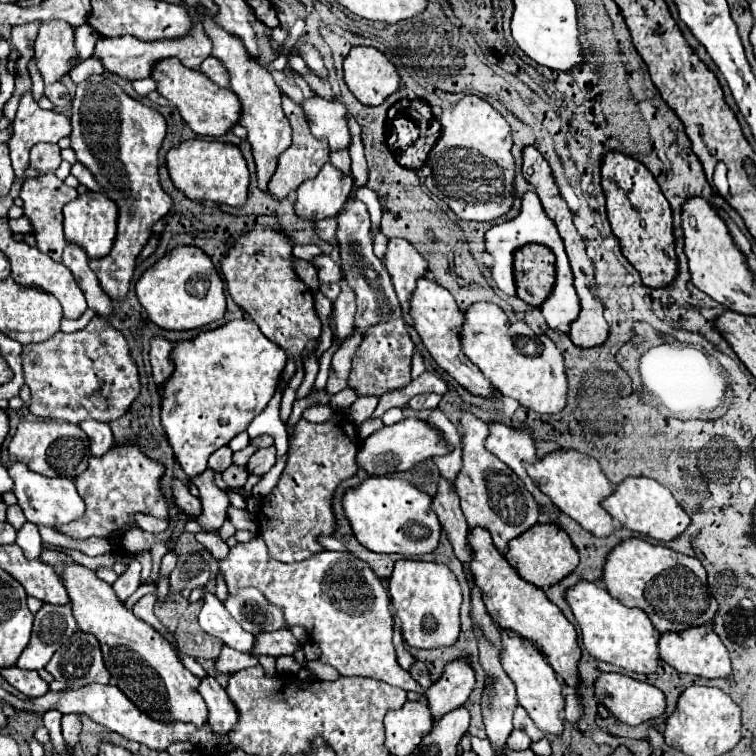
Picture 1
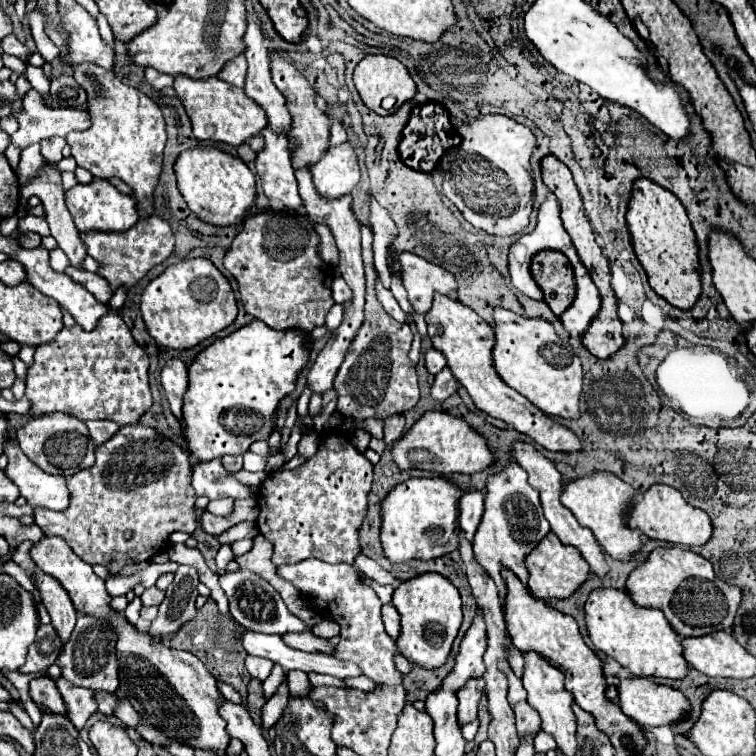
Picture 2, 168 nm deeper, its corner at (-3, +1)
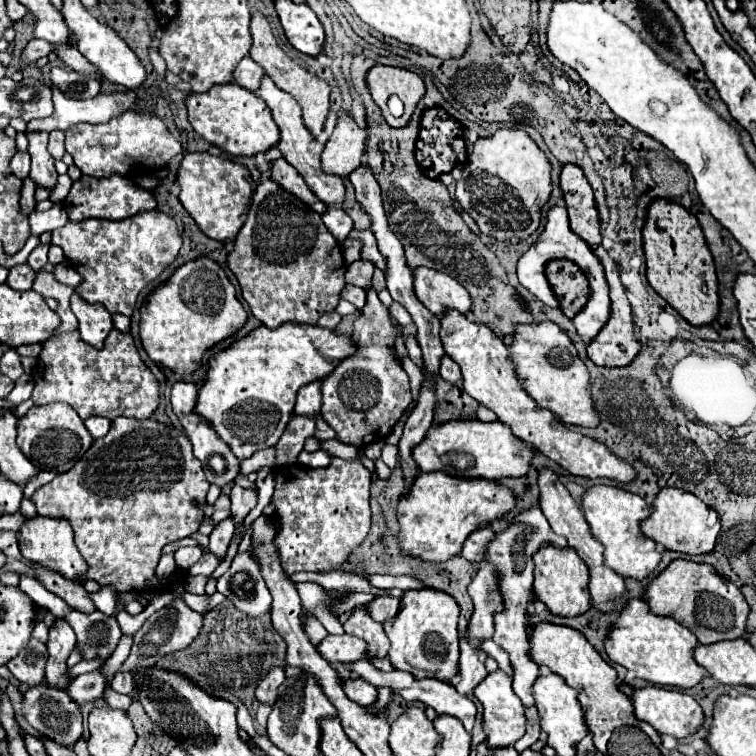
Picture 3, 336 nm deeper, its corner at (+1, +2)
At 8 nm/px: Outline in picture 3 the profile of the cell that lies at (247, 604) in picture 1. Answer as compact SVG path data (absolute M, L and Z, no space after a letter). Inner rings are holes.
M246 553L234 557L230 569L218 579L218 591L252 619L270 613L270 591L262 579L260 567Z

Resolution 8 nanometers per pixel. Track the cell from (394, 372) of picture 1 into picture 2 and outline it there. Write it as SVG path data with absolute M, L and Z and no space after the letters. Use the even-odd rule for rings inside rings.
M362 226L362 258L366 268L366 316L334 378L334 388L338 392L336 410L346 418L356 418L358 422L366 418L384 420L392 414L404 414L406 410L414 408L420 398L416 368L408 360L412 330L408 324L396 322L376 298L378 274L374 270L372 232L366 226Z

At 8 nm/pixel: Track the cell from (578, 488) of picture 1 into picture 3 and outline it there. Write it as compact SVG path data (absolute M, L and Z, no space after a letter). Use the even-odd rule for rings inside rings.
M594 485L584 491L580 511L586 517L594 539L598 539L606 549L606 565L618 575L644 579L658 565L660 551L656 549L656 543L646 539L640 531L640 521L650 515L650 505L642 497L616 485Z

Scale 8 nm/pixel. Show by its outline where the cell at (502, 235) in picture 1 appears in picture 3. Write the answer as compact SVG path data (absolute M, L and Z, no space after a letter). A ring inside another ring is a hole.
M554 205L554 207L548 209L544 231L540 233L538 241L520 257L520 261L518 261L518 273L516 273L518 281L524 285L524 277L534 277L534 273L542 275L542 269L544 269L544 265L550 259L570 259L578 267L582 267L584 275L588 277L590 289L592 289L590 291L590 299L588 299L590 307L592 307L592 321L600 321L600 329L602 329L604 323L608 321L608 315L610 315L610 297L608 297L608 285L606 285L606 279L604 279L602 265L598 263L598 257L590 251L590 247L578 235L572 233L572 229L568 227L568 213L560 205Z

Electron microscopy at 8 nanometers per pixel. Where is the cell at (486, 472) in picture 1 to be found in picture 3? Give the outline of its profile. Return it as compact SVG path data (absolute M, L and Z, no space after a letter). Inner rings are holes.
M532 503L528 509L522 509L514 519L508 521L506 529L502 533L496 533L494 539L486 545L484 561L494 565L496 577L498 577L498 589L502 597L504 609L494 615L494 643L500 645L508 655L514 669L514 683L512 689L520 697L524 709L534 705L532 699L532 683L538 677L538 665L528 657L528 641L526 641L526 607L532 599L532 581L534 581L534 561L532 555L542 547L542 543L552 543L560 547L568 547L564 537L558 537L552 529L548 519L544 517L538 503Z

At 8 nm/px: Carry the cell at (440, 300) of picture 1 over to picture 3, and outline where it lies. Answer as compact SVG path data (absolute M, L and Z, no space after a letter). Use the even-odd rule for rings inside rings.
M446 311L446 315L440 315L440 325L442 325L440 339L444 351L462 369L464 391L470 397L474 397L480 405L494 411L498 421L508 425L518 439L530 443L534 449L542 451L546 457L562 465L572 475L582 475L590 479L608 477L616 481L632 481L636 477L636 471L632 469L630 463L612 455L602 443L582 433L570 431L548 409L540 409L534 403L534 399L530 399L530 395L522 389L522 385L514 377L514 365L508 359L506 345L494 335L494 331L490 331L490 327L474 323L458 311Z

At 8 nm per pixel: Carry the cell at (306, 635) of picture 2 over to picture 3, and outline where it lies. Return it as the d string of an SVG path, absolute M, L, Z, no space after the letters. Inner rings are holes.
M328 635L322 643L316 645L316 649L330 663L336 663L336 661L348 663L348 661L364 659L366 643L362 639L350 637L350 635L338 635L338 637Z

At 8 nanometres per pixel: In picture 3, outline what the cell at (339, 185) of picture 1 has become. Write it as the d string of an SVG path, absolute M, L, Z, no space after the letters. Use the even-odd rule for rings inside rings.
M350 115L340 117L322 151L322 169L330 175L348 177L358 165L362 165L366 137L368 131L360 129Z

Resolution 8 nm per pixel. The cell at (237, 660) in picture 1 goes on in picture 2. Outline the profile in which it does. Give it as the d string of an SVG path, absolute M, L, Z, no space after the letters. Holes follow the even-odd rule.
M248 656L246 658L246 668L248 668L248 672L250 672L252 678L264 682L270 676L270 672L272 672L274 662L266 660L266 658L258 658L258 656Z

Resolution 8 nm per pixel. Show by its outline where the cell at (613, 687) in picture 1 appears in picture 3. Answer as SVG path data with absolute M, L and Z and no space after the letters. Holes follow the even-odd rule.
M648 685L648 687L640 687L640 689L634 689L632 693L632 705L634 705L634 715L636 719L640 721L646 721L650 723L658 733L666 733L670 737L688 737L692 735L702 719L704 719L704 713L702 713L702 707L686 693L680 693L680 691L674 691L674 689L664 689L664 687L656 687L656 685Z

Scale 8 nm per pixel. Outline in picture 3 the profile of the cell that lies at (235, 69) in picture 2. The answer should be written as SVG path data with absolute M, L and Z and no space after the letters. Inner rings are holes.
M244 57L244 59L236 65L236 69L234 69L234 73L232 73L234 83L238 83L240 87L250 89L250 91L258 89L262 75L264 75L264 69L262 69L252 57Z

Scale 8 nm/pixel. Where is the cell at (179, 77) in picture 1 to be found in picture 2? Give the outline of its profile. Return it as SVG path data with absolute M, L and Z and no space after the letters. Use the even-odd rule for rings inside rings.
M176 76L174 88L178 98L184 102L184 108L192 122L194 136L198 140L212 140L230 146L240 146L248 142L252 136L260 134L262 128L266 128L268 124L266 112L250 96L246 96L244 88L222 82L220 78L194 80L188 76Z

